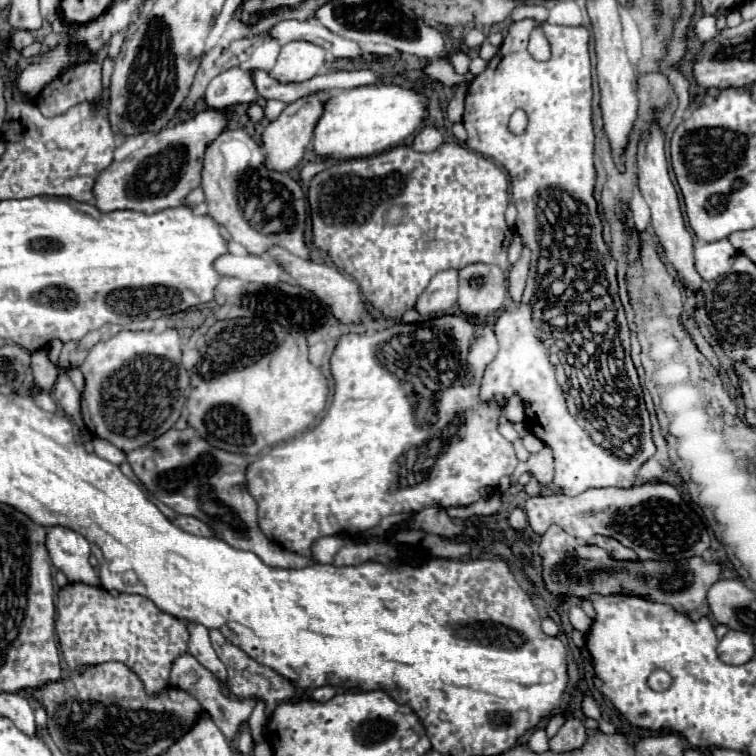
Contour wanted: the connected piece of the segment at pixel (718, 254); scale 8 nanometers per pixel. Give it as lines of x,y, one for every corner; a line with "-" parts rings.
729,240
701,244
695,250
695,270
703,280
715,280
731,270
737,252

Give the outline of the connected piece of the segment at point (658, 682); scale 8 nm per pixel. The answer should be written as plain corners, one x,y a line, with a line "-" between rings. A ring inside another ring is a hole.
655,670
648,678
648,685
657,691
669,687
672,681
671,676
663,670

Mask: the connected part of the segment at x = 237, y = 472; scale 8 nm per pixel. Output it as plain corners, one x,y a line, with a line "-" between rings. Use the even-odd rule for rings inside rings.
193,428
167,430
151,444
127,452
127,462
131,464
137,478
145,484
145,488
155,494
157,500
173,508
177,514
203,520
213,530
215,538
231,544
233,548
255,552
271,568
307,568
311,564
317,564
313,558
287,552
279,544
267,540
267,536
257,526
257,504
245,490
245,456
209,446
197,436
-
147,458
155,462
155,470
143,468
143,462

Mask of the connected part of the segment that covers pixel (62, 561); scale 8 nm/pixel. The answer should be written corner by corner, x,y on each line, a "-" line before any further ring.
53,526
48,529
45,545
53,566
61,570
69,582
83,582
91,586
99,584
99,576
89,564
91,548
85,536
65,526

